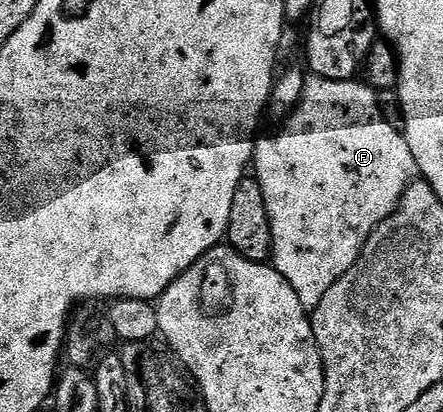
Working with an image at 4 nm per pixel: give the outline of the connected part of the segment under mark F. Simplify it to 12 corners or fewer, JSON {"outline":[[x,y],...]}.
{"outline":[[310,78],[251,167],[308,311],[419,175],[365,81]]}

